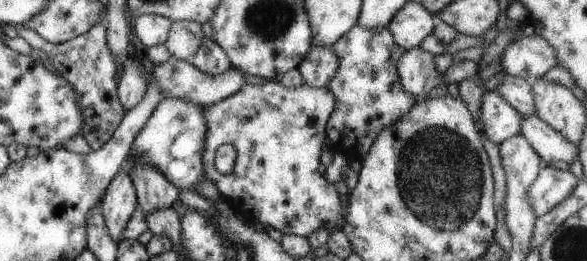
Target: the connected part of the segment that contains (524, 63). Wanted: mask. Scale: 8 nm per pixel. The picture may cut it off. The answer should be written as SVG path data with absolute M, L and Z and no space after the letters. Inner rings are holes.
M528 30L506 45L502 53L502 72L521 78L529 85L555 65L554 49L543 38Z

